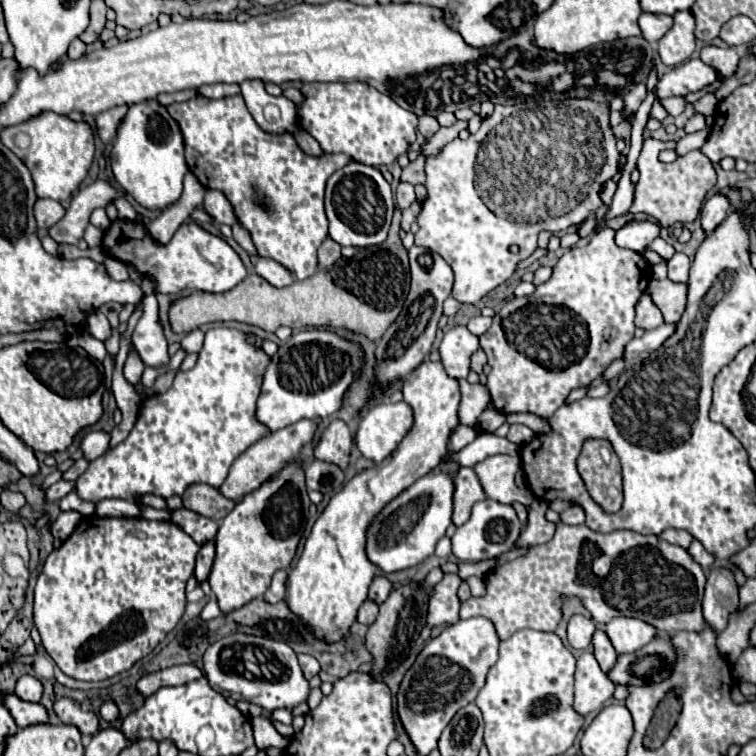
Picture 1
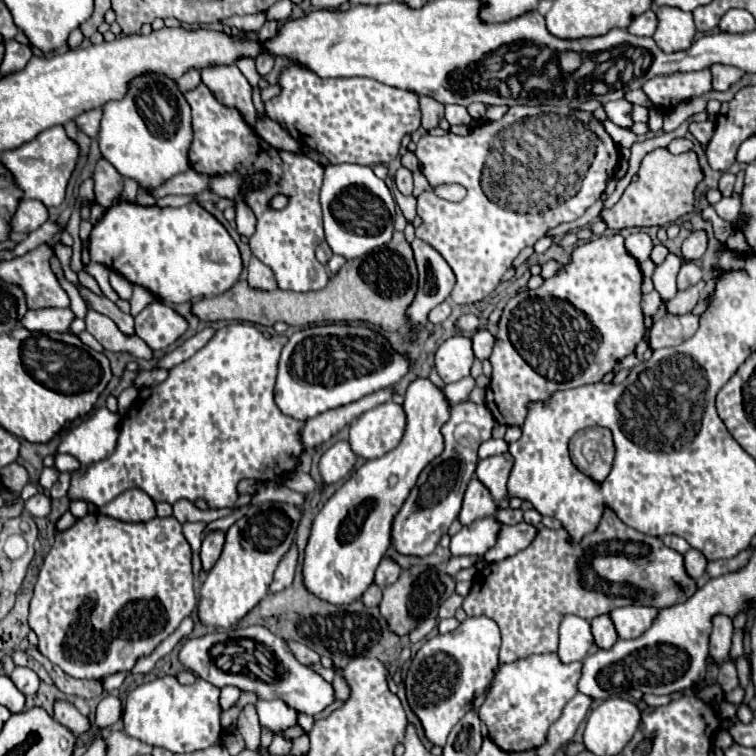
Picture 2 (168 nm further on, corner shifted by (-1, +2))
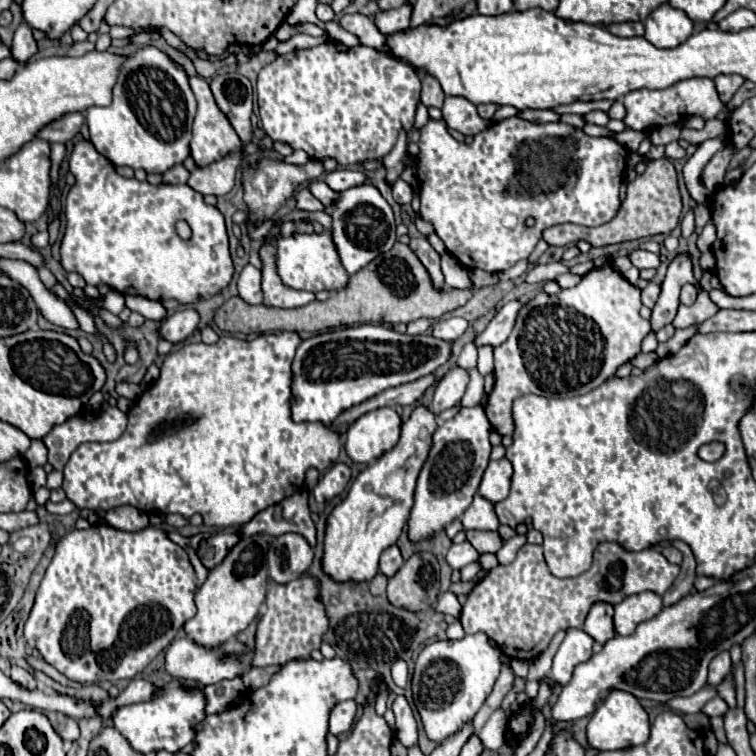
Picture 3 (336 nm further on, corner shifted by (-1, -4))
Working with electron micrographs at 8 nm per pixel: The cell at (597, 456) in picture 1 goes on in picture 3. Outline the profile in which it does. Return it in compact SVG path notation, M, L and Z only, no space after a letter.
M602 542L594 552L594 564L588 572L576 578L556 578L546 568L542 546L524 544L512 564L492 568L472 588L462 606L460 622L466 634L484 632L490 636L508 658L532 660L548 648L558 630L582 628L594 602L618 604L626 596L644 590L662 596L672 586L678 572L680 566L670 564L656 548L626 552L614 542Z

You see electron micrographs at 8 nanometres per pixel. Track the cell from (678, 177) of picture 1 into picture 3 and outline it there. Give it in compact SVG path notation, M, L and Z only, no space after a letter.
M668 158L660 160L650 160L646 164L646 170L628 184L626 198L622 200L622 208L618 216L610 224L602 224L598 228L586 228L578 224L560 224L554 228L548 228L544 232L544 240L550 246L568 246L578 240L586 240L590 246L608 246L608 244L620 244L628 240L640 240L656 234L670 234L678 222L680 222L680 212L682 212L682 200L678 192L678 182L676 182L676 170Z

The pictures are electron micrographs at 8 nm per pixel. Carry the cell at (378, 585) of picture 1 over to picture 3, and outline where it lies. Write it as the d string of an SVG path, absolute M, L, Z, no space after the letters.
M396 544L388 546L382 556L380 556L380 572L386 576L394 576L394 572L398 572L398 568L404 564L400 548Z

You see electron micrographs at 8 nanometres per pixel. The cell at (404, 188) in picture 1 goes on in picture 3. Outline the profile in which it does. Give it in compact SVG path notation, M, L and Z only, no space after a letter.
M396 180L392 188L392 196L398 204L410 204L412 202L412 188L404 180Z

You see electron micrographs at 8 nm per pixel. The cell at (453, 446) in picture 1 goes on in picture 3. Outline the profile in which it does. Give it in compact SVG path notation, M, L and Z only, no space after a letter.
M482 406L460 408L460 412L452 420L444 422L434 432L430 456L422 466L416 484L414 506L408 520L410 540L416 542L440 532L452 520L460 518L464 510L470 506L490 460L490 448L492 448L488 442L490 432L492 428Z

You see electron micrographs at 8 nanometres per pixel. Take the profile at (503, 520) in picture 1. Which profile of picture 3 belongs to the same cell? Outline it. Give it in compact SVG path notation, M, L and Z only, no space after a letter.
M466 540L466 542L462 542L462 544L452 544L452 548L448 550L446 560L448 560L450 568L460 570L460 568L464 568L466 564L474 562L478 556L480 556L478 550L474 550L474 546Z

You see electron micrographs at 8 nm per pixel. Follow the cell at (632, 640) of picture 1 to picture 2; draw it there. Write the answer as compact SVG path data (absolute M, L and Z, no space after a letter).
M626 606L612 610L610 618L616 626L620 640L634 640L640 638L654 624L656 614L658 610L650 610L644 606Z

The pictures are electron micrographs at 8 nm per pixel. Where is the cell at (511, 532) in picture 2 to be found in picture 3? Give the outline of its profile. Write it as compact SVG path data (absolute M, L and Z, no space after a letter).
M468 530L466 532L468 542L478 550L478 552L498 552L502 548L502 538L498 532L482 532L482 530Z

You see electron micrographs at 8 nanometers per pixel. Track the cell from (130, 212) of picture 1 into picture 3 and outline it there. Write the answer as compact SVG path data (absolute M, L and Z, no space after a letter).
M176 164L174 168L166 170L164 172L164 184L186 184L190 178L190 172L182 166L182 164Z

